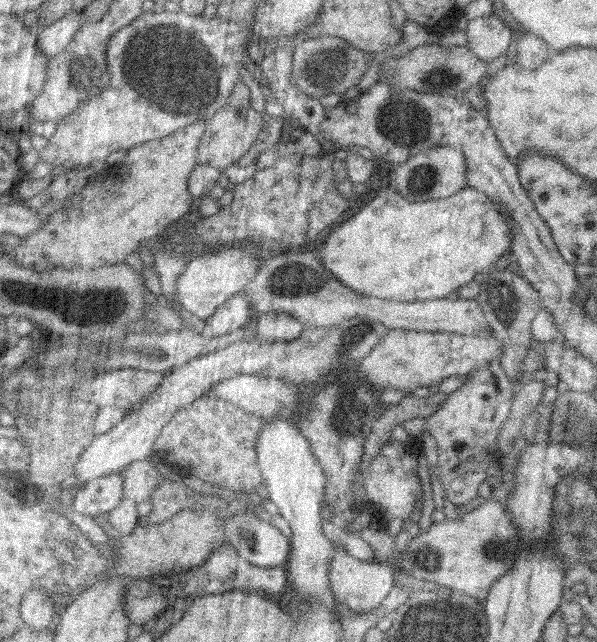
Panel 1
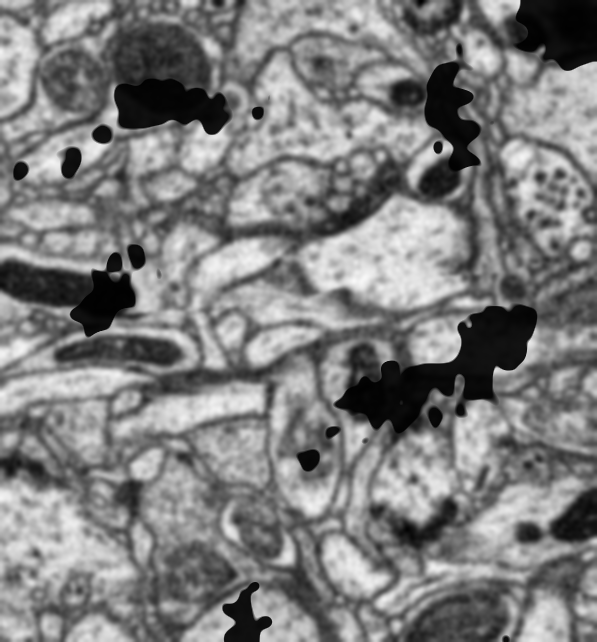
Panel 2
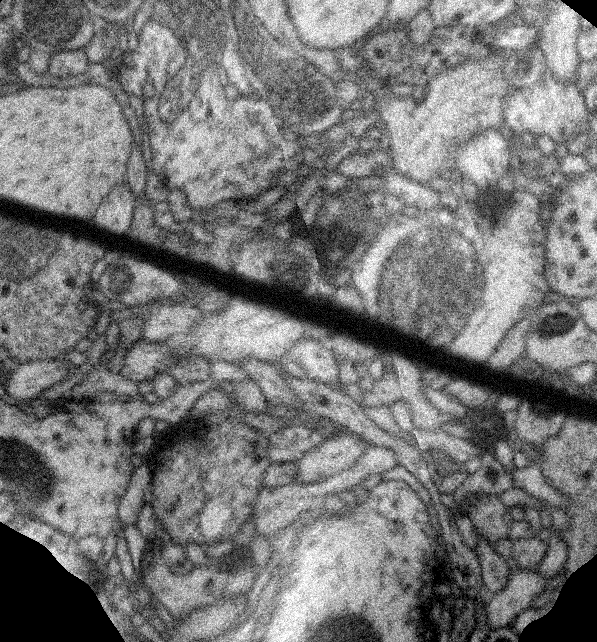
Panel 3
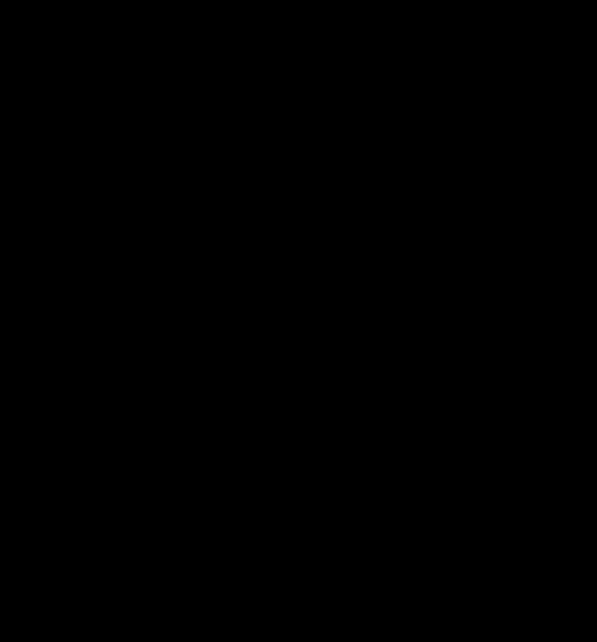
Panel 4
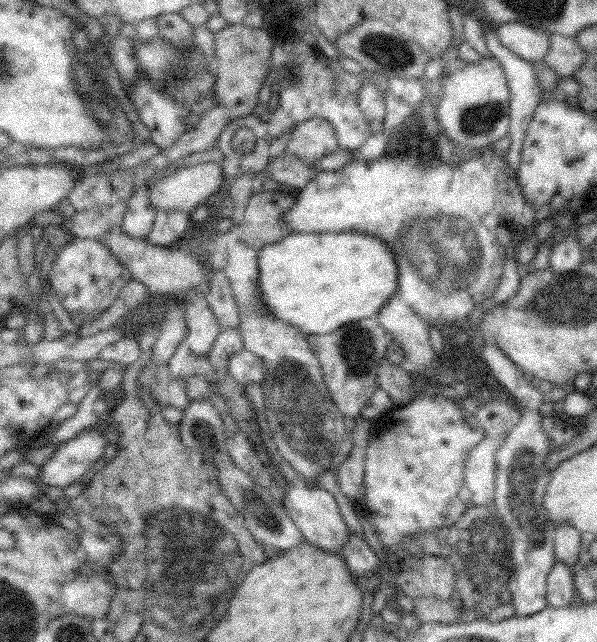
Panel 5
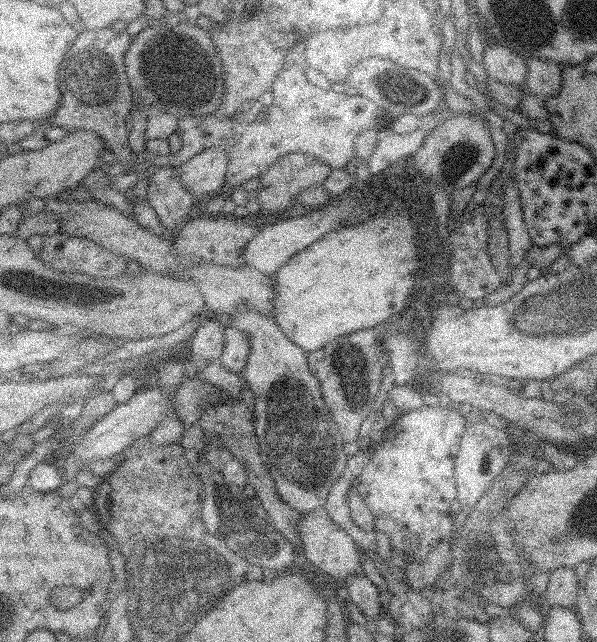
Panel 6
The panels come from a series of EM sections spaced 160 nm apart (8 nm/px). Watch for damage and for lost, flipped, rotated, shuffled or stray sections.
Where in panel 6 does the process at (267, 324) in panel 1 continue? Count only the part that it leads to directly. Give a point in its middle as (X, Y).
(238, 351)

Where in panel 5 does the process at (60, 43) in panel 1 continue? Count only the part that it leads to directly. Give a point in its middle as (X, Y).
(129, 0)

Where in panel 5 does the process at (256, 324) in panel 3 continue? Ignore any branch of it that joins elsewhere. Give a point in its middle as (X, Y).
(316, 282)

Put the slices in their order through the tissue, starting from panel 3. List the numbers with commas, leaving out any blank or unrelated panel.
3, 5, 6, 2, 1

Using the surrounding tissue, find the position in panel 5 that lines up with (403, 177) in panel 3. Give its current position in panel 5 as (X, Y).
(512, 338)

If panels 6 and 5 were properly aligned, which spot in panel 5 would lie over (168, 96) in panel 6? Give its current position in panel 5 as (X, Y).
(169, 100)

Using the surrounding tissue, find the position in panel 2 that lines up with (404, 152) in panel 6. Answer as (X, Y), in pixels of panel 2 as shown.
(403, 158)

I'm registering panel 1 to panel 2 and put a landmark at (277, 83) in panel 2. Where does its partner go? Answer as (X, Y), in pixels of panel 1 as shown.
(286, 86)

